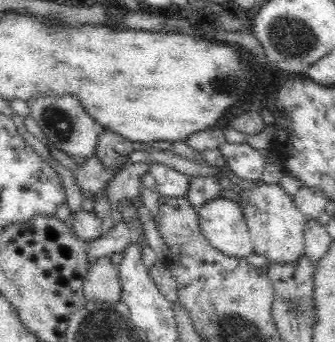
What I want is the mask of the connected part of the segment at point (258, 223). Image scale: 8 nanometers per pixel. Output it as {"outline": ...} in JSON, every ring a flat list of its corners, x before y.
{"outline":[[259,183,253,189,241,189,241,207,248,231,254,243,254,253,266,257,270,263,297,261,305,254,304,233,307,230,305,215,295,206,292,195,287,194,279,184]]}

